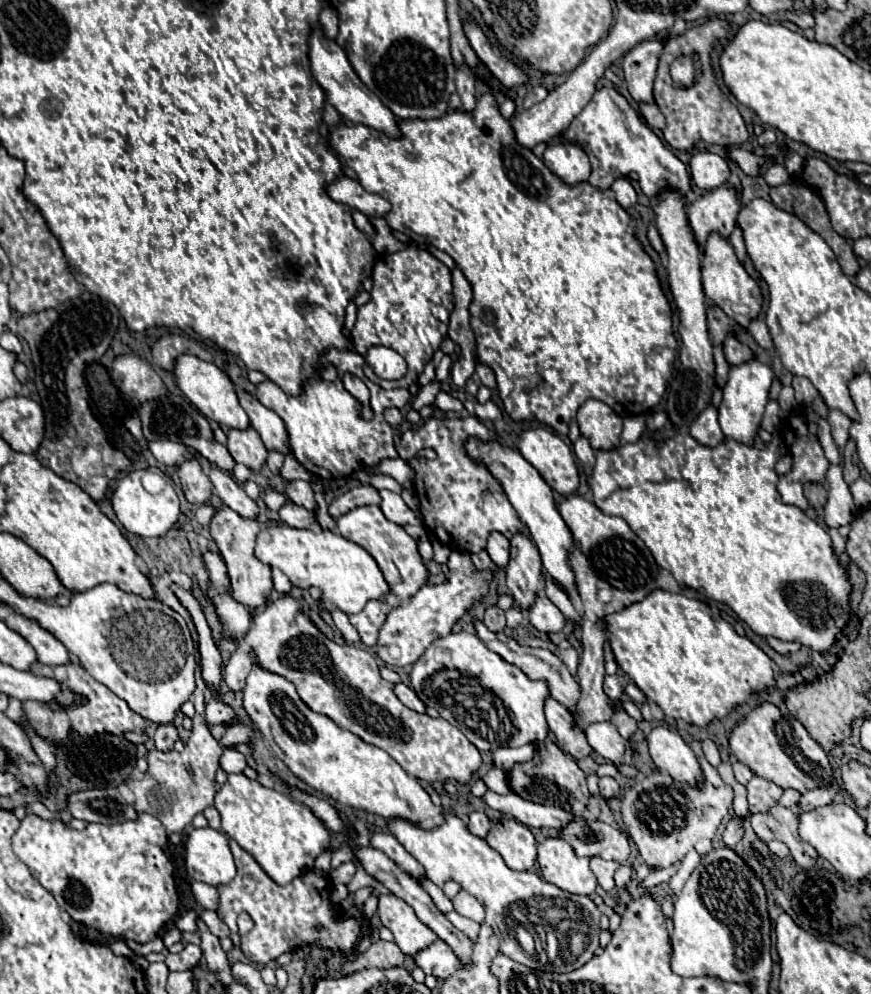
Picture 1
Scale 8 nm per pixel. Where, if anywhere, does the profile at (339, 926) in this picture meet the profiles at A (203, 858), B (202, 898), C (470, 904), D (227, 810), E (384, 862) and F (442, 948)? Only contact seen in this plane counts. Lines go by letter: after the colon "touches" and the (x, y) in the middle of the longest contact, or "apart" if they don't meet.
A: touches (234, 864)
B: touches (218, 899)
C: apart
D: touches (262, 867)
E: apart
F: apart

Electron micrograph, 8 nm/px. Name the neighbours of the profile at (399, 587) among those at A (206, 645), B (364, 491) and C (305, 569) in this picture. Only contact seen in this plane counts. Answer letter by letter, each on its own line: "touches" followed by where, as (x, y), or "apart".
A: apart
B: touches (356, 507)
C: touches (370, 556)

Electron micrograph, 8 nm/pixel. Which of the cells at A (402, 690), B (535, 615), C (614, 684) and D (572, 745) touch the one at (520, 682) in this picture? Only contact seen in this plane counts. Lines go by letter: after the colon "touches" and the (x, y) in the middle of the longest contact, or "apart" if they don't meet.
A: touches (416, 694)
B: apart
C: apart
D: touches (544, 714)

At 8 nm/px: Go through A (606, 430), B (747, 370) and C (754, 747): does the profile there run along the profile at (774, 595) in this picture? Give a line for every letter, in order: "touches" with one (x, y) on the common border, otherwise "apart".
A: touches (610, 449)
B: touches (738, 441)
C: apart

